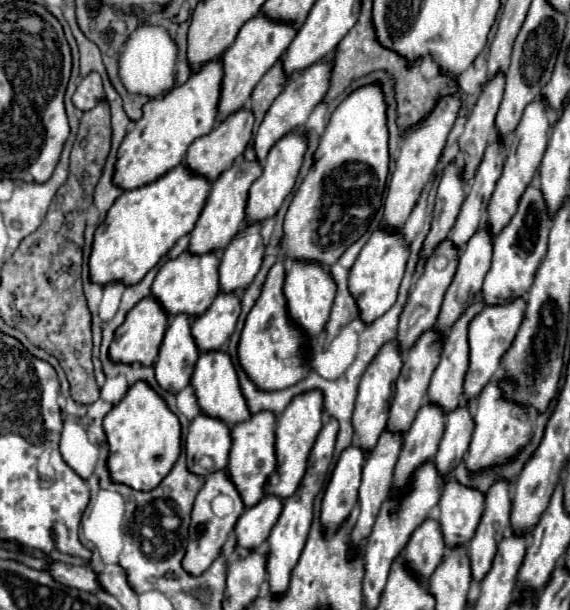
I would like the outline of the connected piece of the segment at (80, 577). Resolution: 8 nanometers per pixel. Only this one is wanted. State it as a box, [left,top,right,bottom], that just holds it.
[49,562,103,594]

